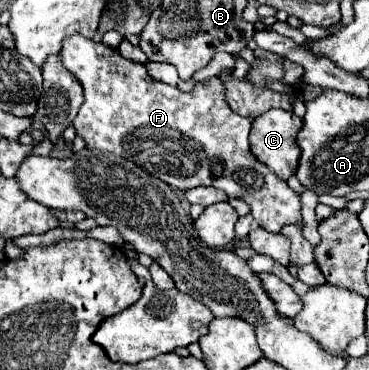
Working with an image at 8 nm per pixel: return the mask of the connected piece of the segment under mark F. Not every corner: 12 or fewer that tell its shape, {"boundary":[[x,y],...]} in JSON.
{"boundary":[[83,35],[63,67],[85,147],[177,191],[213,185],[271,233],[299,193],[249,151],[219,77],[183,93]]}

